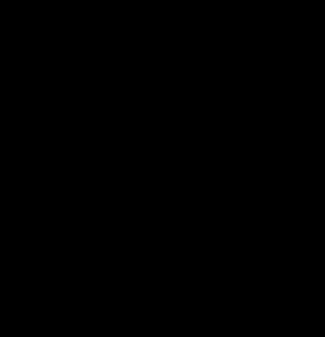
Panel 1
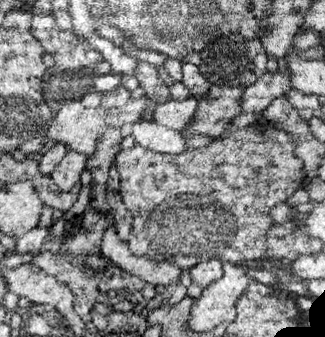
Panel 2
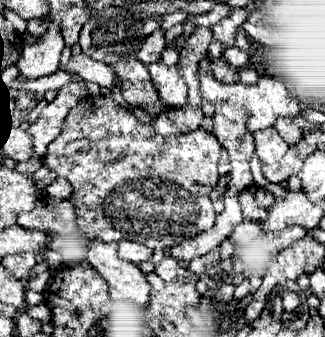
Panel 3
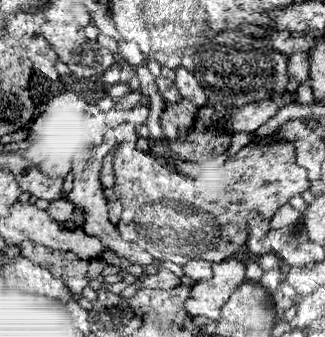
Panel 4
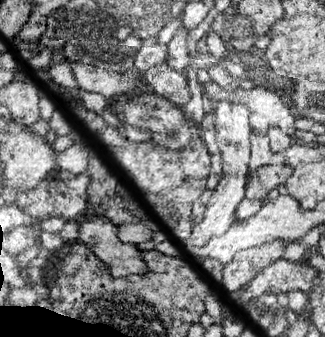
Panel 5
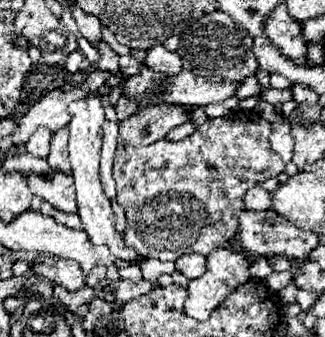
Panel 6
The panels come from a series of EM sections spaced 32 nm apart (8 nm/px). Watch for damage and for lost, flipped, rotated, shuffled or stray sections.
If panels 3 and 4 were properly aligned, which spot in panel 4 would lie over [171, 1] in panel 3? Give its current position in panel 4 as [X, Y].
[167, 42]

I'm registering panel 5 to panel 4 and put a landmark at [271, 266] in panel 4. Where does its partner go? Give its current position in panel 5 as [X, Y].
[54, 227]

